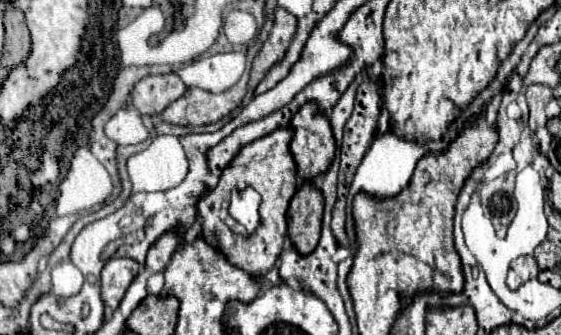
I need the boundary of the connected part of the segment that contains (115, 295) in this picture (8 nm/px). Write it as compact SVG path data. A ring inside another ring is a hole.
M110 259L104 269L102 269L102 279L100 279L100 297L106 307L116 309L138 275L140 265L134 259Z

